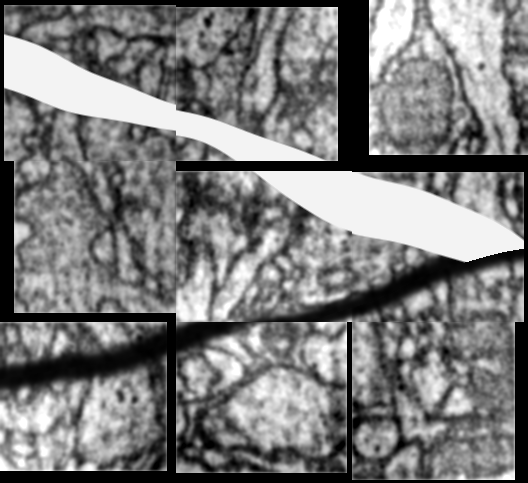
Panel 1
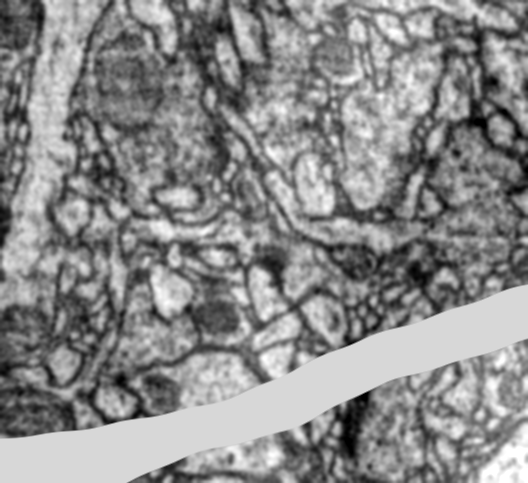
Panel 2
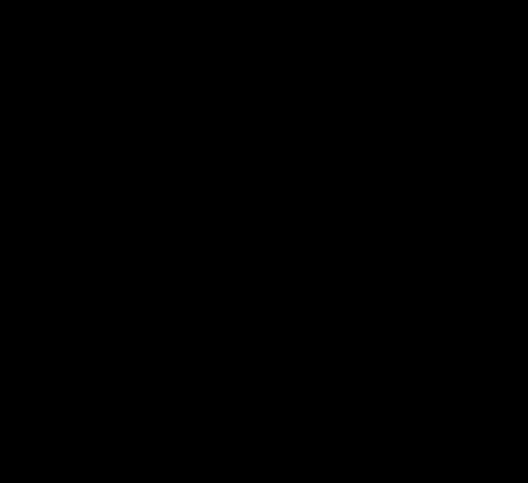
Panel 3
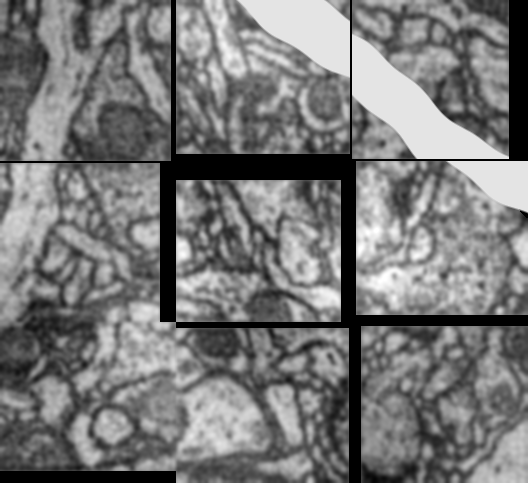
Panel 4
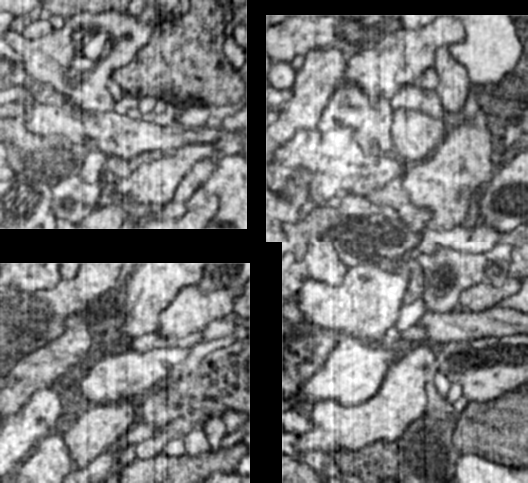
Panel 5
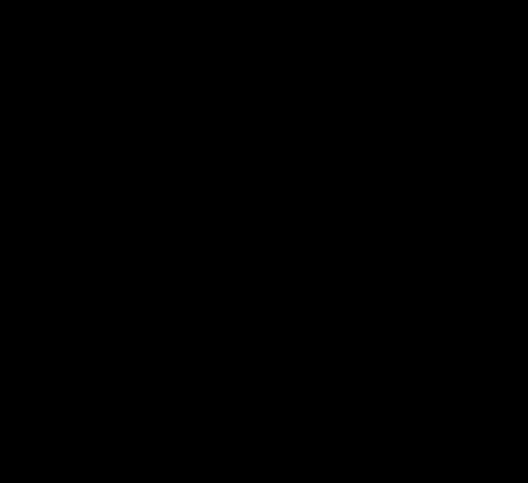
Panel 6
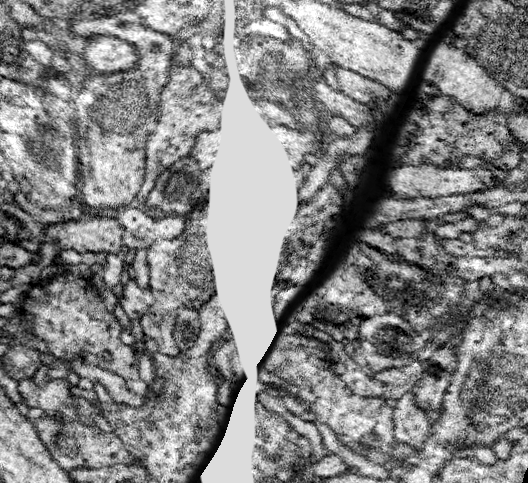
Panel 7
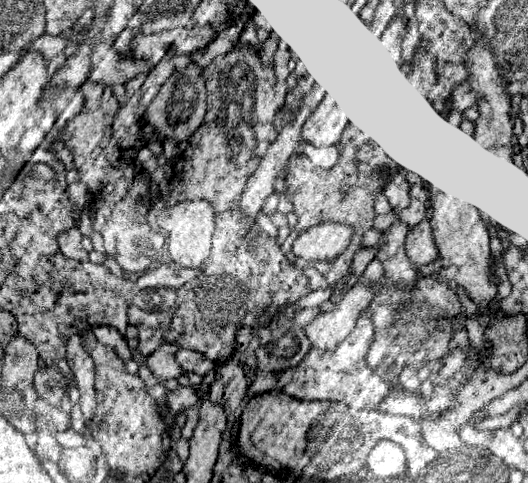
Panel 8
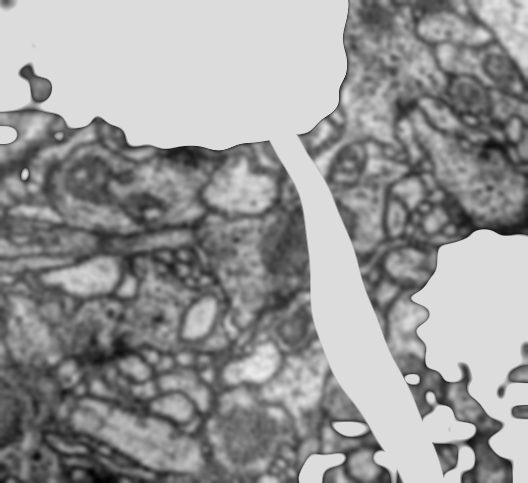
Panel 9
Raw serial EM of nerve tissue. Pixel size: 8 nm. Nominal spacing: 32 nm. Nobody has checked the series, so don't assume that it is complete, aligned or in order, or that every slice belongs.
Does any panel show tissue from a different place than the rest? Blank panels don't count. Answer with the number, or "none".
5

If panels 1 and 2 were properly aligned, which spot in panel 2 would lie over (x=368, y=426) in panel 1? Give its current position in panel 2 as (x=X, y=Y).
(x=124, y=392)

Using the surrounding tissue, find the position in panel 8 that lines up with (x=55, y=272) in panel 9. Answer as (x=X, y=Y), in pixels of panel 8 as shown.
(x=386, y=36)

